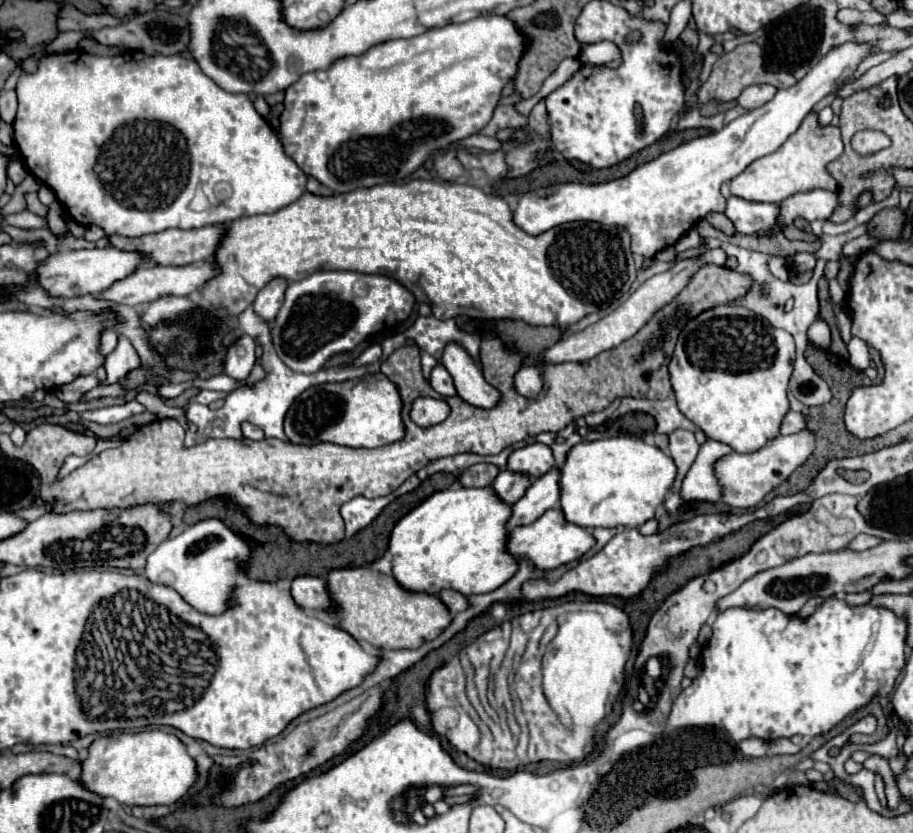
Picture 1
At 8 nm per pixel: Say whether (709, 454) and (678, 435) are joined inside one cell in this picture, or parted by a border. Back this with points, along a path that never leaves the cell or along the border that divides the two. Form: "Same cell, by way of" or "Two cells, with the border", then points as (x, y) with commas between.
Two cells, with the border (680, 493), (683, 485), (683, 480), (687, 477), (687, 472), (689, 472), (691, 466), (695, 463), (696, 457), (699, 455), (700, 446)

